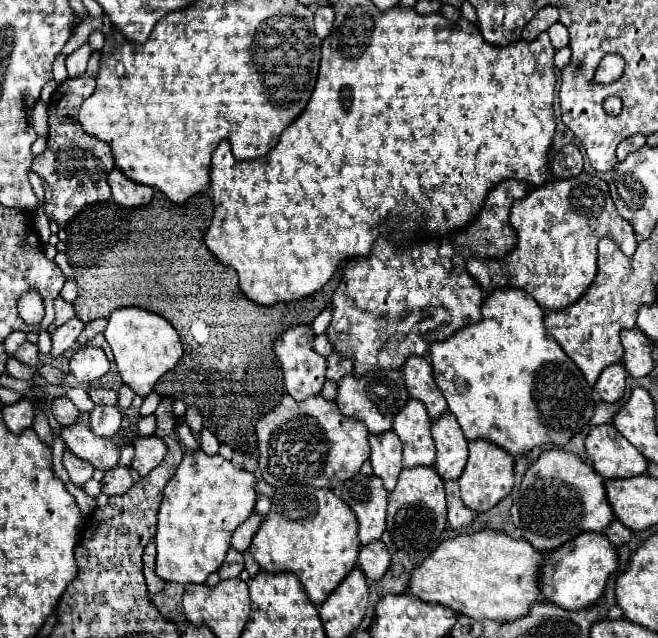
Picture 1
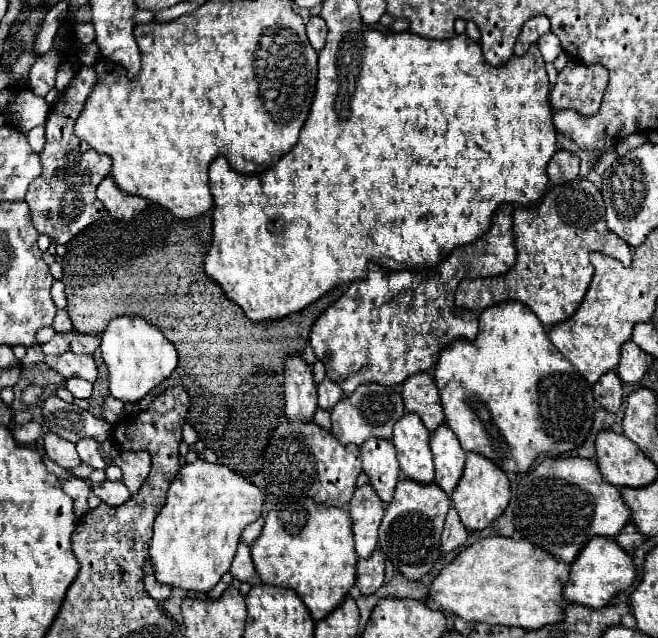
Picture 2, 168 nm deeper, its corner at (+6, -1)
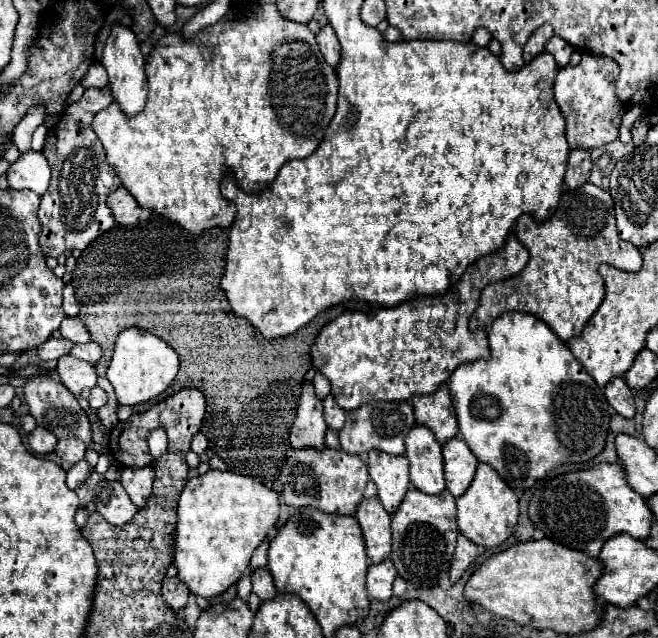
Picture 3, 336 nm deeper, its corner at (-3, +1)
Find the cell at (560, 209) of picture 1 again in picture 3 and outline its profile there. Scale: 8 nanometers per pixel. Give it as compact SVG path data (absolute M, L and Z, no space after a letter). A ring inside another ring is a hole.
M585 183L575 191L565 191L553 217L543 223L533 221L529 215L519 217L515 237L529 251L529 263L521 275L491 283L483 289L479 309L475 311L475 319L483 329L489 329L499 315L519 311L539 317L557 337L569 341L583 331L605 297L599 265L607 263L623 271L641 269L639 249L625 243L617 233L609 191L591 183Z

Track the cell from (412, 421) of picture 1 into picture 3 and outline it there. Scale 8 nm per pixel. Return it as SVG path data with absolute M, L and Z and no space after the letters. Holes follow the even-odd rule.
M415 425L411 429L407 435L405 457L409 459L411 483L415 489L427 495L439 495L445 491L441 445L427 427Z

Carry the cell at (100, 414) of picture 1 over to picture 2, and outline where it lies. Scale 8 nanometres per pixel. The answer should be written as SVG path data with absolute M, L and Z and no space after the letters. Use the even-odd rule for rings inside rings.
M80 439L76 443L76 449L78 449L78 455L82 459L82 463L88 463L92 465L94 469L106 469L106 461L102 459L100 455L100 443L96 439Z

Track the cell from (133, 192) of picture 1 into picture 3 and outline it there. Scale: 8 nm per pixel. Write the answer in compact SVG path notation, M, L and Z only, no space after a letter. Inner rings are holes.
M119 187L107 197L107 207L113 211L117 223L123 227L135 227L139 221L147 221L151 215L149 209L139 207L135 197L125 187Z

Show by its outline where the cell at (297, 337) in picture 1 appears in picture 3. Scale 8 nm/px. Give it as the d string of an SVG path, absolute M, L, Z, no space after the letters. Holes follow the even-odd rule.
M303 383L301 403L297 407L297 415L291 427L291 447L295 449L325 449L323 437L327 431L327 423L323 419L323 403L317 399L311 383Z

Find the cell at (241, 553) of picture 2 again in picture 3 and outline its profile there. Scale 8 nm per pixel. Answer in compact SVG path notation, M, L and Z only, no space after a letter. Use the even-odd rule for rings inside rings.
M259 569L255 573L251 573L251 581L253 581L253 593L261 599L261 601L269 601L277 595L275 585L273 585L273 577L267 569Z

